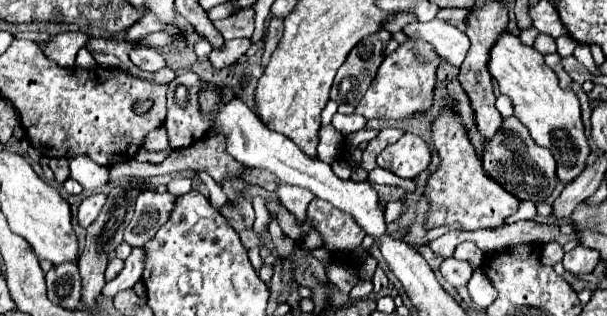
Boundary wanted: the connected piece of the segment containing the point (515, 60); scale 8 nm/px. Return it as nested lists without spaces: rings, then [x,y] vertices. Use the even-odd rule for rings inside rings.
[[[502,33],[496,45],[490,51],[488,69],[492,77],[498,81],[502,95],[508,95],[514,105],[514,115],[522,125],[530,131],[532,139],[550,149],[556,161],[556,175],[560,183],[574,181],[584,169],[586,159],[590,155],[590,145],[584,135],[582,111],[578,97],[570,89],[562,89],[554,71],[544,63],[544,55],[540,55],[534,47],[526,47],[520,43],[516,35]]]

